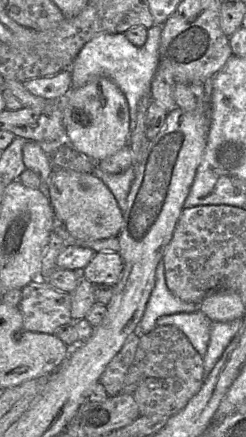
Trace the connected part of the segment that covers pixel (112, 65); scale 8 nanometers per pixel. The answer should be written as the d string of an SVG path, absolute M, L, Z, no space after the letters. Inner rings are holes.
M154 24L148 29L147 40L142 46L133 45L124 33L96 35L84 45L71 65L72 88L79 88L102 76L111 79L124 93L129 105L131 132L129 147L133 154L134 167L140 163L150 142L144 130L137 127L137 113L139 101L151 94L151 82L159 65L161 32L162 25Z

